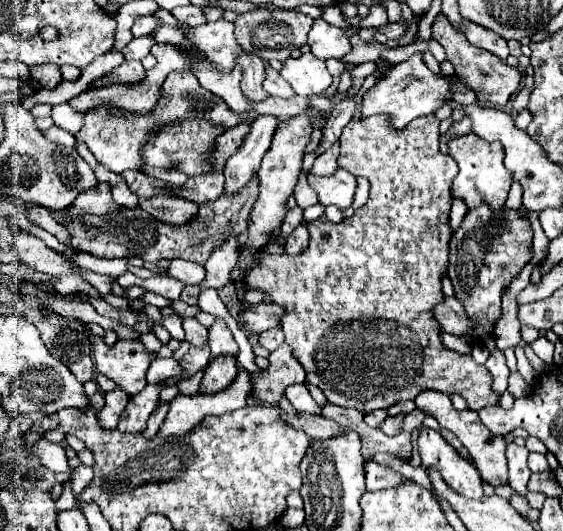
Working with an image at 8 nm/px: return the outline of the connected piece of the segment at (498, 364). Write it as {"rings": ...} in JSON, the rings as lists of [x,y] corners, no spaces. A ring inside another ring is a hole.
{"rings":[[[498,348],[492,350],[492,352],[490,352],[490,358],[486,360],[484,366],[490,370],[490,374],[492,374],[492,378],[494,378],[494,390],[496,390],[498,394],[502,394],[502,392],[506,390],[506,386],[508,386],[508,374],[510,374],[510,370],[508,370],[508,366],[506,366],[504,354],[502,354]]]}

